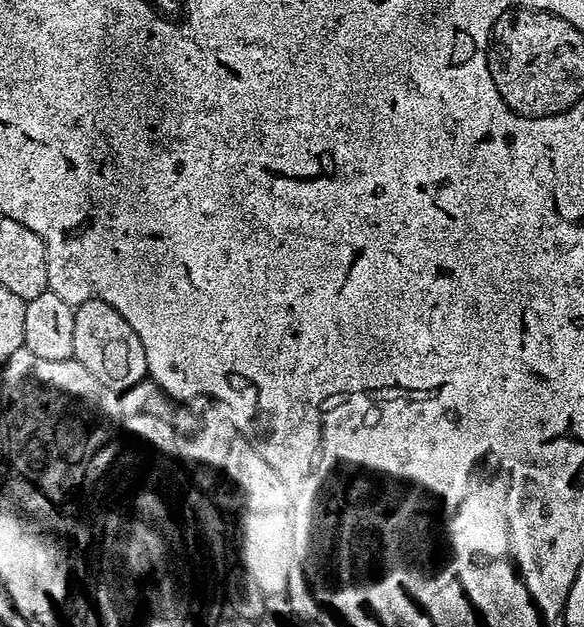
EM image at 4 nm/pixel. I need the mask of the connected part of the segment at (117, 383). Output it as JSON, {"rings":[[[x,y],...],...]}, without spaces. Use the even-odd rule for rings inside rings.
{"rings":[[[85,301],[74,309],[72,347],[73,360],[79,361],[100,383],[113,389],[127,389],[147,376],[146,352],[136,331],[132,331],[126,320],[103,301]]]}

